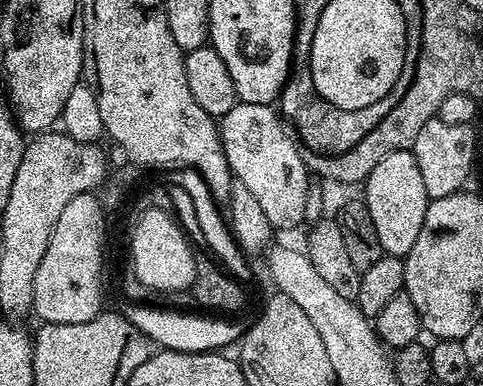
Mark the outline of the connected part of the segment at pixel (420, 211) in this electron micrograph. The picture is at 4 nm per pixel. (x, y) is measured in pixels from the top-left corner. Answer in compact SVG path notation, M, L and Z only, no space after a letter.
M407 149L386 155L382 163L370 171L368 180L363 182L363 189L362 200L368 204L370 219L374 219L374 228L378 230L378 243L382 243L385 254L401 259L407 257L410 247L414 247L418 239L418 231L422 231L422 219L426 219L430 200L418 159Z

